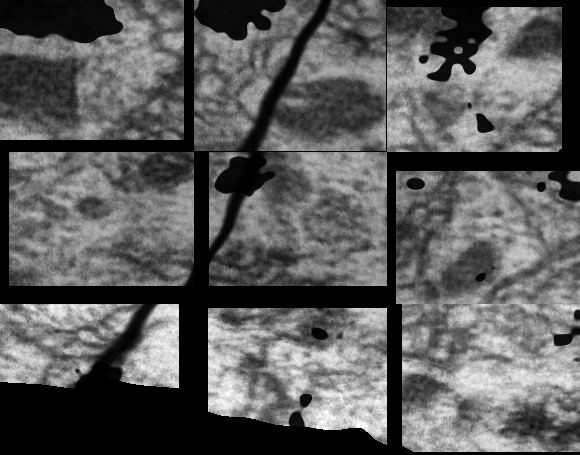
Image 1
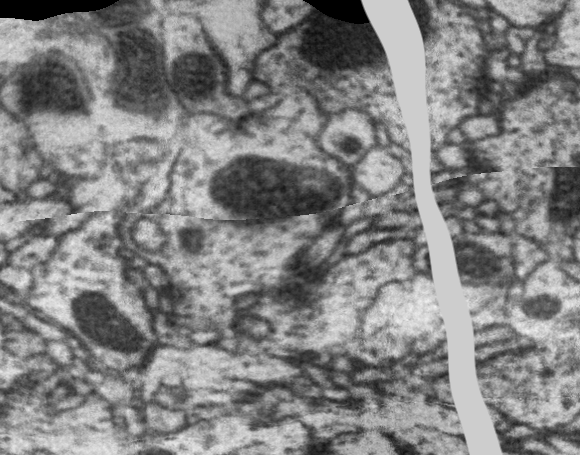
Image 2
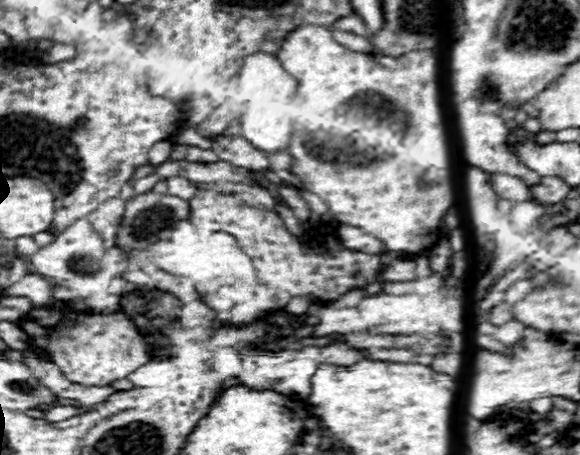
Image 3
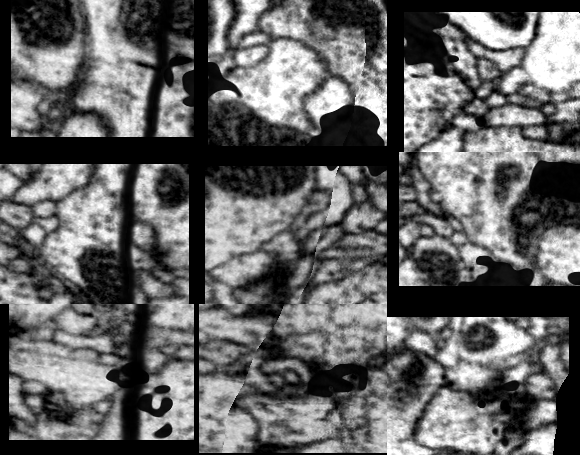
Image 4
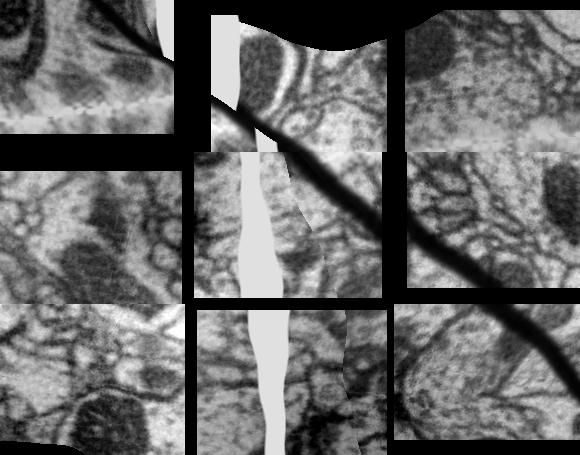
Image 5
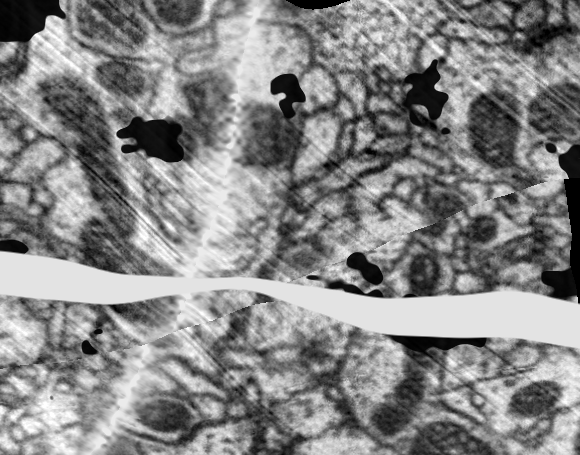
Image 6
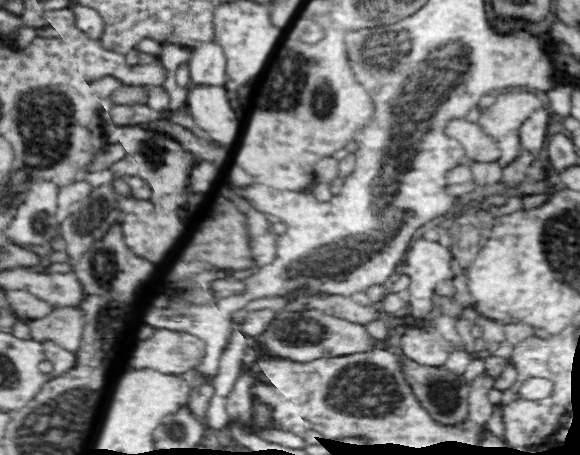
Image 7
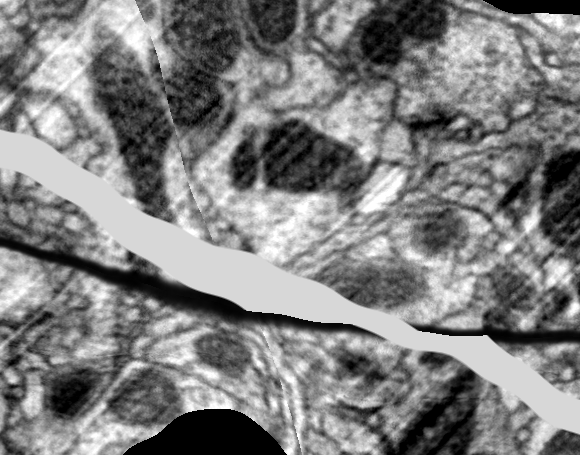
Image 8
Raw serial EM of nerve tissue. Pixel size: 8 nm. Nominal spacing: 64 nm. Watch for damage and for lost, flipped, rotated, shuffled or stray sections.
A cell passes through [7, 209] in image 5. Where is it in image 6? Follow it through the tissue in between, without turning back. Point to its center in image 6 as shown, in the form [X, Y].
[18, 195]

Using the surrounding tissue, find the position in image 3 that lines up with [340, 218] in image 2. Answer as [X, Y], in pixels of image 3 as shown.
[276, 167]

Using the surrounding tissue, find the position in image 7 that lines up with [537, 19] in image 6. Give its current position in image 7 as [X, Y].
[1, 12]

